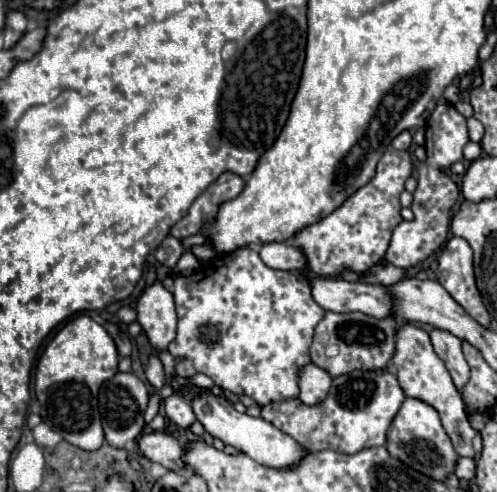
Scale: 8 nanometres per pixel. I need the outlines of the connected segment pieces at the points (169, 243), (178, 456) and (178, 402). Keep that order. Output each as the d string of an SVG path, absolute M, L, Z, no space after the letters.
M168 236L156 250L156 260L168 268L174 268L182 252L186 252L186 248L174 236Z
M146 432L146 434L142 434L138 446L144 452L144 456L148 456L152 462L162 464L164 468L174 470L174 472L186 470L186 464L182 460L184 446L172 434Z
M180 396L166 398L166 418L174 422L178 428L190 428L196 422L192 406L184 402Z

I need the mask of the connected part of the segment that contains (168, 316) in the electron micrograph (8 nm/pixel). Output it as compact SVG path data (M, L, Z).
M160 282L146 288L140 296L136 304L136 320L156 352L166 350L176 338L174 298Z

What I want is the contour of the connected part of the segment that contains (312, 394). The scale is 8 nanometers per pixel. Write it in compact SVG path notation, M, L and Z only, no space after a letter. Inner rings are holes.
M308 364L300 372L300 396L298 398L308 406L316 406L326 398L330 384L332 384L332 378L328 376L326 370L318 368L316 364Z

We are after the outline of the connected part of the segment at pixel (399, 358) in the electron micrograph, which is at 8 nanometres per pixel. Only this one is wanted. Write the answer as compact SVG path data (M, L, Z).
M404 324L398 334L396 334L396 352L392 356L392 366L396 370L396 378L400 382L400 386L404 388L404 394L408 398L418 398L426 404L430 404L442 420L442 426L446 430L446 434L450 436L456 452L460 456L470 456L474 458L474 448L472 448L472 438L476 434L476 430L470 426L468 416L464 414L464 402L460 392L456 390L448 368L444 366L444 362L436 356L432 344L430 344L430 336L412 326L412 324Z

